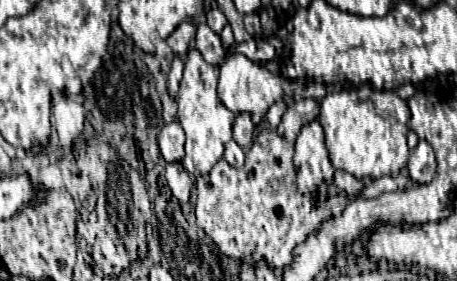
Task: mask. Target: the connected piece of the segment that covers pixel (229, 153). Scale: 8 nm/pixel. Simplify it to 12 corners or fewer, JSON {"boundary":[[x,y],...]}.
{"boundary":[[229,142],[225,148],[225,160],[237,168],[237,156],[243,156],[243,150],[237,142]]}

